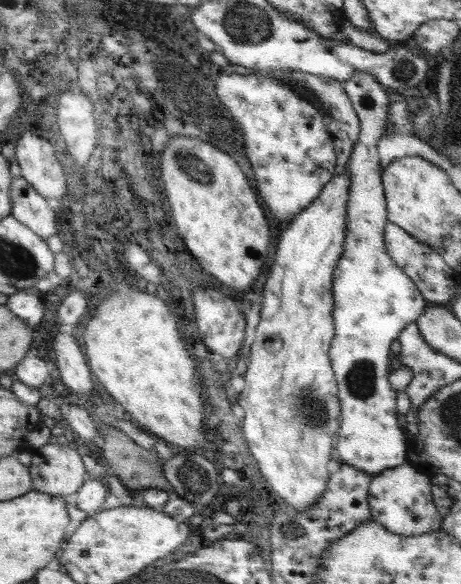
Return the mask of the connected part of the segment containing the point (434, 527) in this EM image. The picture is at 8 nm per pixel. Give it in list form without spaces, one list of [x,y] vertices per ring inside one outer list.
[[[410,463],[382,471],[382,475],[376,475],[368,485],[368,507],[372,521],[376,521],[384,531],[398,537],[418,537],[440,531],[442,515],[432,501],[430,487],[430,477],[420,473]]]

